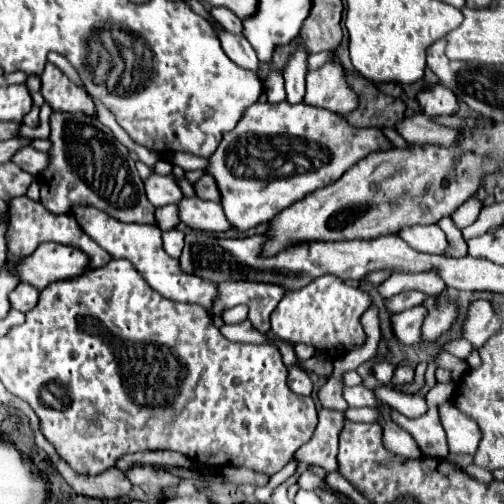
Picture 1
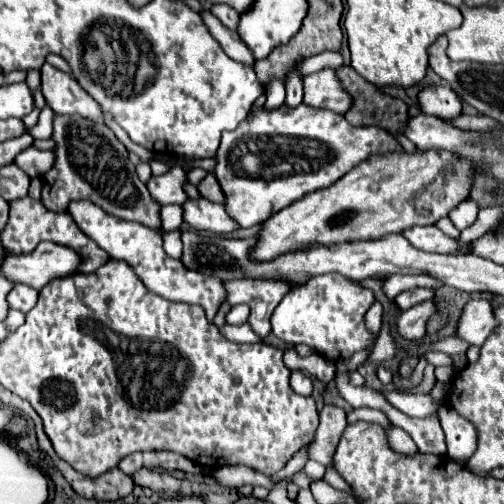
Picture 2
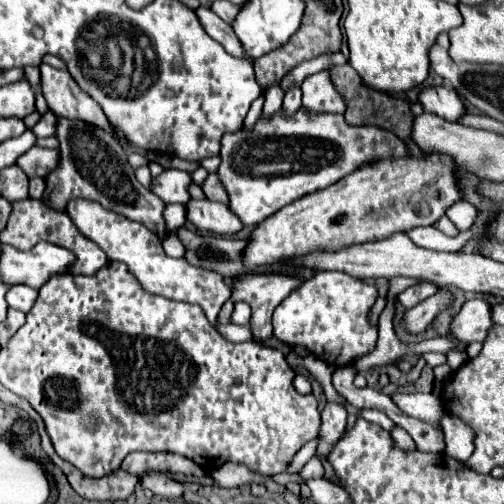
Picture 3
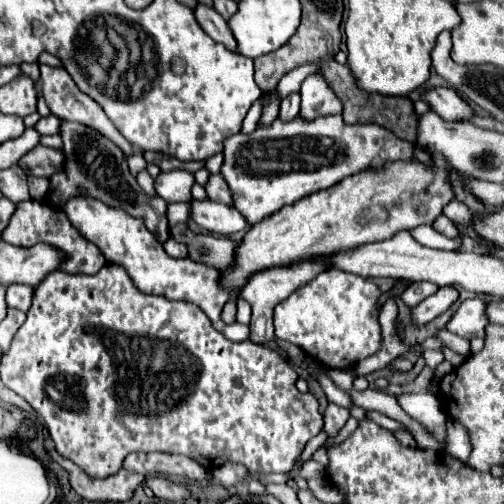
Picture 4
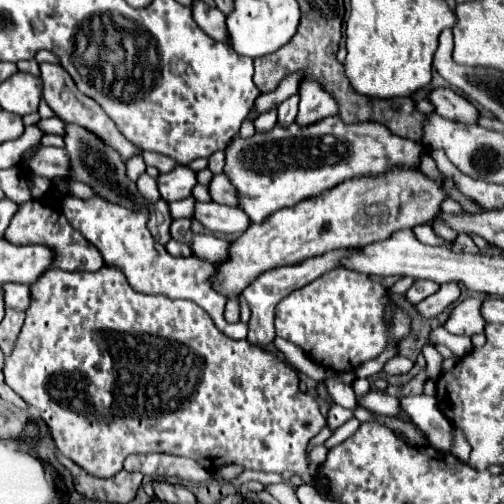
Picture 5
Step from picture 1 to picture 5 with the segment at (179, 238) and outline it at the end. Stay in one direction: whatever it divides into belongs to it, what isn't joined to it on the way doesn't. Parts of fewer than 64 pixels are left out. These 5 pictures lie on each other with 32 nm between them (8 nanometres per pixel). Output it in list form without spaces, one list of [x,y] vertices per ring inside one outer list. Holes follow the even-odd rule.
[[[176,240],[166,244],[166,250],[172,256],[192,256],[192,244],[182,244],[182,242],[176,242]]]

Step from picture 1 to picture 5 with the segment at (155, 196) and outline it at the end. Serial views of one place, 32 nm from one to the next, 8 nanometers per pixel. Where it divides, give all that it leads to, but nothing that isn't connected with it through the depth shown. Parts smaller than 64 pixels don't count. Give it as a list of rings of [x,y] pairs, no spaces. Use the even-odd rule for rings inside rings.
[[[176,166],[172,172],[158,176],[158,190],[166,202],[188,198],[196,184],[196,172],[188,166]]]

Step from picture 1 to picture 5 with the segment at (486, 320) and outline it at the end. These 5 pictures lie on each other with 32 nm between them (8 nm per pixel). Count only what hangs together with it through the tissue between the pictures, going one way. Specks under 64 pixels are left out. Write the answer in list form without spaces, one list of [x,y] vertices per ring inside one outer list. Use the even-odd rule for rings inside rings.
[[[474,298],[456,304],[444,324],[444,328],[450,334],[460,334],[460,336],[472,336],[476,332],[482,332],[484,326],[486,322],[480,316],[480,300]]]

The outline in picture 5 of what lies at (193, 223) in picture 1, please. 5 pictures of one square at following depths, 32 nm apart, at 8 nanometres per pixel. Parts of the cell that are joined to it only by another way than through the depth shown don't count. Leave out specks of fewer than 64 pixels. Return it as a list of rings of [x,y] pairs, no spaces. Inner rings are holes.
[[[196,202],[194,218],[200,220],[208,230],[226,232],[226,234],[244,232],[252,224],[248,214],[244,214],[244,210],[232,208],[232,206],[222,206],[216,202],[206,202],[206,204]]]

